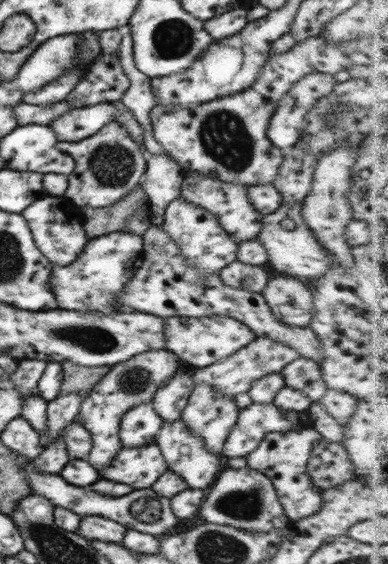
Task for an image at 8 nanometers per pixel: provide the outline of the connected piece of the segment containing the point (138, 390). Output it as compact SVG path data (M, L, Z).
M166 349L148 350L130 360L112 365L94 388L87 392L75 421L90 432L93 445L86 460L98 472L108 466L110 461L114 461L114 455L123 447L119 435L122 415L128 409L153 399L154 393L168 383L177 372L180 364L178 359L174 352Z

